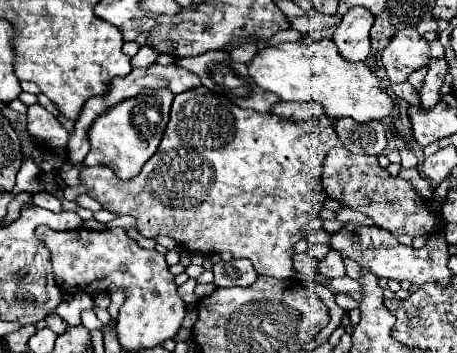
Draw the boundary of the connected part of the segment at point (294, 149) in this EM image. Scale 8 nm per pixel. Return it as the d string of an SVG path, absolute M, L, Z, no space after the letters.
M198 86L198 88L186 90L186 92L180 92L180 94L174 96L172 110L170 110L170 122L168 122L168 126L166 126L164 138L162 138L162 142L160 142L156 154L144 164L142 172L140 172L136 178L124 182L124 180L120 180L116 174L112 174L112 170L106 168L106 166L84 168L80 178L82 178L82 184L86 184L86 186L92 188L92 198L96 198L106 210L116 212L116 214L130 214L130 216L136 216L136 220L138 220L138 232L140 232L144 238L154 238L154 236L158 236L158 234L166 234L166 236L174 238L182 248L186 248L186 250L190 250L190 252L202 252L202 254L232 252L234 258L248 258L258 274L268 274L268 276L274 276L274 278L292 278L294 272L296 272L294 266L292 266L292 258L294 258L294 254L296 254L296 252L294 252L294 244L306 236L306 226L308 226L308 222L310 222L312 218L321 218L322 220L327 218L336 219L336 212L338 210L328 210L328 208L324 208L324 200L326 200L328 196L320 190L320 174L322 174L324 156L326 156L326 152L328 152L332 146L336 146L336 144L338 144L336 130L334 130L334 124L332 124L332 120L330 120L328 116L316 118L316 120L312 118L312 120L308 120L308 122L290 122L290 120L278 118L276 114L258 114L258 112L252 112L252 110L244 110L244 108L236 106L234 102L230 102L226 96L220 96L220 94L212 92L212 90L206 88L206 86Z

